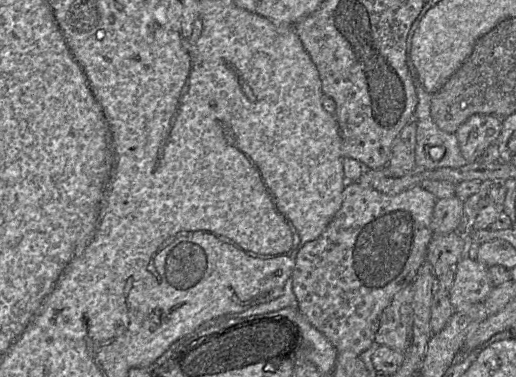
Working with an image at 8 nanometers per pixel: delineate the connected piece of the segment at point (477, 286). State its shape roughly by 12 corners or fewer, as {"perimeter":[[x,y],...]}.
{"perimeter":[[462,257],[449,298],[469,309],[493,289],[487,266]]}

